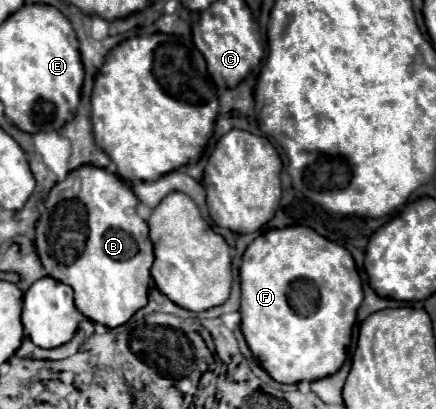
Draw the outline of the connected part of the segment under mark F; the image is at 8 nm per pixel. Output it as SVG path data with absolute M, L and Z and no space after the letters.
M308 226L262 232L244 252L241 331L260 366L284 384L334 374L350 344L356 310L364 298L350 252Z

